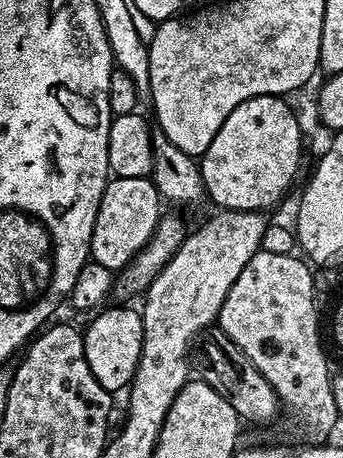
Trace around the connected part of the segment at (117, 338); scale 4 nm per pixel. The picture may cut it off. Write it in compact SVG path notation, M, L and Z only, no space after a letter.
M117 305L98 310L92 316L89 328L84 328L85 352L87 365L91 365L91 373L95 373L95 381L103 385L111 393L124 392L133 381L133 375L139 365L139 357L143 349L143 321L140 310L129 308L129 305Z

